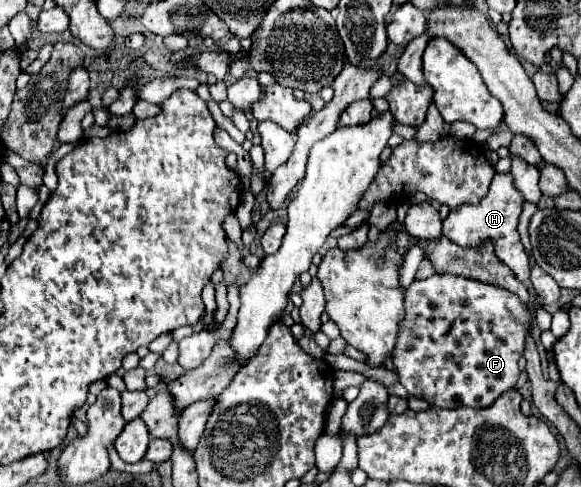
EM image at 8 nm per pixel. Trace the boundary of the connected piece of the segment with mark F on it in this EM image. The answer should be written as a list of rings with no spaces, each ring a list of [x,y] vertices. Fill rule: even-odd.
[[[443,273],[443,275],[433,275],[429,279],[423,279],[423,281],[413,281],[411,287],[405,291],[405,319],[401,319],[401,327],[399,327],[399,333],[397,333],[397,347],[393,349],[393,365],[395,365],[395,371],[399,375],[399,381],[401,385],[411,393],[411,395],[417,395],[417,397],[423,397],[425,401],[429,401],[429,405],[435,405],[435,407],[443,407],[443,409],[455,409],[455,407],[487,407],[489,403],[493,403],[501,393],[505,393],[507,389],[513,389],[515,383],[517,383],[517,377],[519,377],[519,367],[517,367],[517,361],[519,357],[523,355],[525,351],[525,339],[527,335],[531,333],[533,329],[533,319],[531,319],[531,311],[529,311],[529,305],[525,305],[517,295],[513,295],[509,289],[505,287],[493,287],[489,283],[481,283],[477,279],[469,279],[469,277],[463,277],[463,275],[449,275],[449,273]]]

